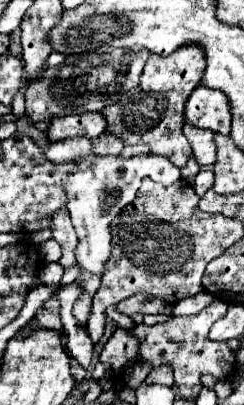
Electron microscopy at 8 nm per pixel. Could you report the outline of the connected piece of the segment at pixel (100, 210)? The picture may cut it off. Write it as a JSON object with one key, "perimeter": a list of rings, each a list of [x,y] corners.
{"perimeter":[[[82,154],[76,158],[74,168],[66,180],[66,196],[68,196],[68,212],[78,234],[78,246],[74,250],[78,266],[102,276],[106,270],[106,262],[110,260],[110,226],[114,218],[134,200],[140,182],[152,176],[154,182],[174,184],[180,180],[180,170],[166,158],[156,154],[138,154],[132,158],[124,156],[100,156],[100,154]]]}

